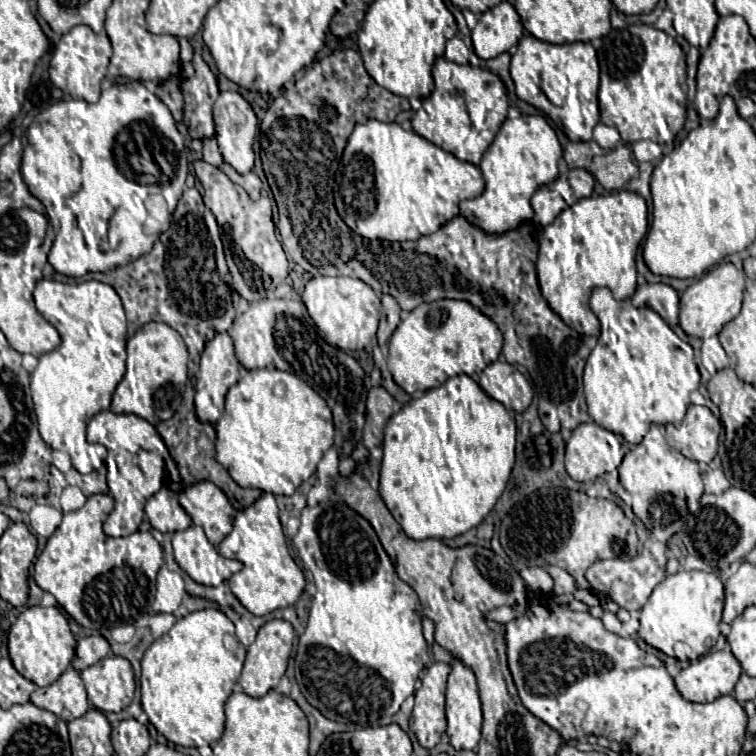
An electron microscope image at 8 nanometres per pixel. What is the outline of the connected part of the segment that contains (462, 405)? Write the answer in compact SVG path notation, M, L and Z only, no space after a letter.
M460 374L456 378L450 378L444 386L428 390L422 398L412 400L410 404L406 404L398 414L394 414L386 428L384 428L384 458L382 458L380 468L380 496L386 502L388 510L392 512L392 516L396 518L396 522L402 526L402 530L414 538L414 540L424 540L424 538L454 538L460 536L464 532L468 532L470 528L478 526L484 516L494 508L496 500L500 498L500 494L506 488L506 482L510 478L512 466L515 464L515 446L516 446L516 423L510 412L502 404L498 404L496 400L492 400L490 396L486 396L486 392L480 390L480 386L466 374Z

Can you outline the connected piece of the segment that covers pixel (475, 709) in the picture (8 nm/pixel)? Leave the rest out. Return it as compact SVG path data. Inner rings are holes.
M452 656L450 660L450 676L448 676L448 690L446 690L446 720L448 728L446 734L450 736L450 742L456 750L474 750L480 740L480 728L482 728L482 710L480 710L480 698L476 688L474 672Z

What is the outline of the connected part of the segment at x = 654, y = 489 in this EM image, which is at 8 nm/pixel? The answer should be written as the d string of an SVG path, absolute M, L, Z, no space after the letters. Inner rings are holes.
M652 424L644 440L624 456L620 482L632 494L632 510L644 522L650 536L636 558L598 560L588 568L588 582L596 594L608 596L628 612L640 610L646 604L654 586L666 578L666 550L670 538L684 528L684 516L688 510L695 514L700 509L699 499L704 493L700 463L686 460L678 450L672 450L656 424Z

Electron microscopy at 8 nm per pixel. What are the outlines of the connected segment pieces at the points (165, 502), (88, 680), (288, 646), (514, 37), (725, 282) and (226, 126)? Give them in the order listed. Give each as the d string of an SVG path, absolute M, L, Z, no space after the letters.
M162 488L146 502L146 514L150 518L150 524L160 532L176 532L186 530L192 520L184 512L184 508L178 504L178 494Z
M106 656L80 674L90 704L102 712L120 712L134 700L134 672L130 662L122 656Z
M270 620L258 630L256 640L248 646L244 668L242 668L242 674L240 674L240 680L238 680L238 684L242 686L242 690L248 696L260 698L268 690L278 686L280 678L286 672L286 664L288 664L288 658L290 658L290 652L292 652L292 642L294 642L294 628L286 620Z
M502 2L482 14L472 30L474 52L488 60L502 52L508 52L522 38L522 22L510 2Z
M730 262L718 264L718 268L708 270L680 296L680 328L688 336L696 336L696 338L716 336L724 324L728 324L732 318L738 316L742 306L744 280L746 274L736 270L736 266Z
M220 92L214 104L215 138L224 162L228 162L236 172L246 174L254 168L254 134L258 132L258 118L252 106L238 92Z

